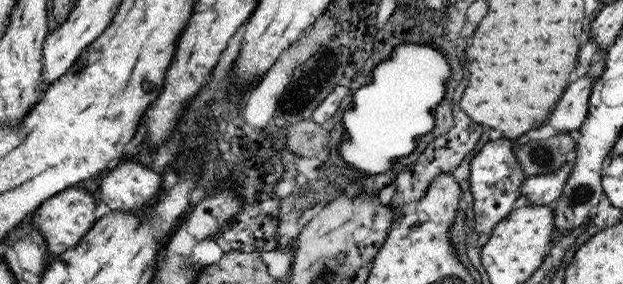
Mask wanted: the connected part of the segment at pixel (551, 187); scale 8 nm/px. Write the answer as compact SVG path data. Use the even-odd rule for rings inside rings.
M573 155L559 170L544 175L528 176L521 185L519 197L527 197L531 205L553 205L555 200L562 195L575 163L576 156Z

